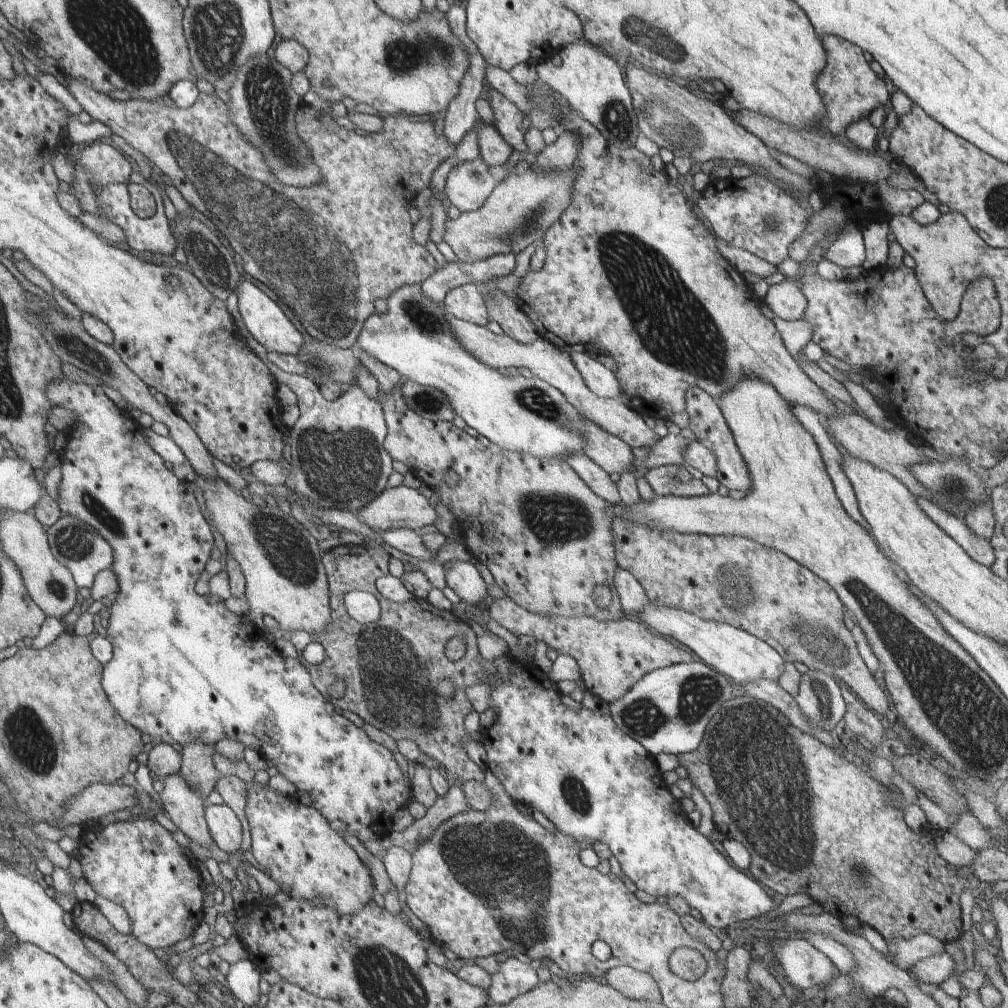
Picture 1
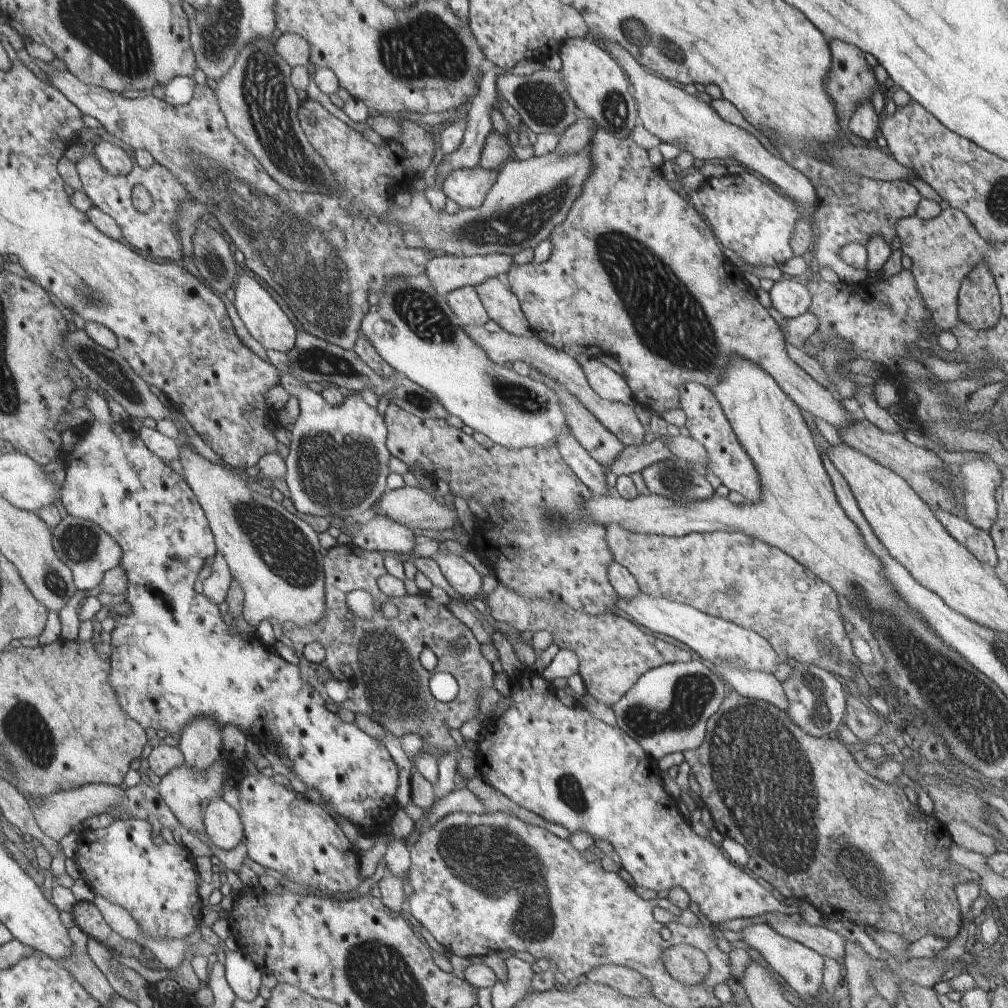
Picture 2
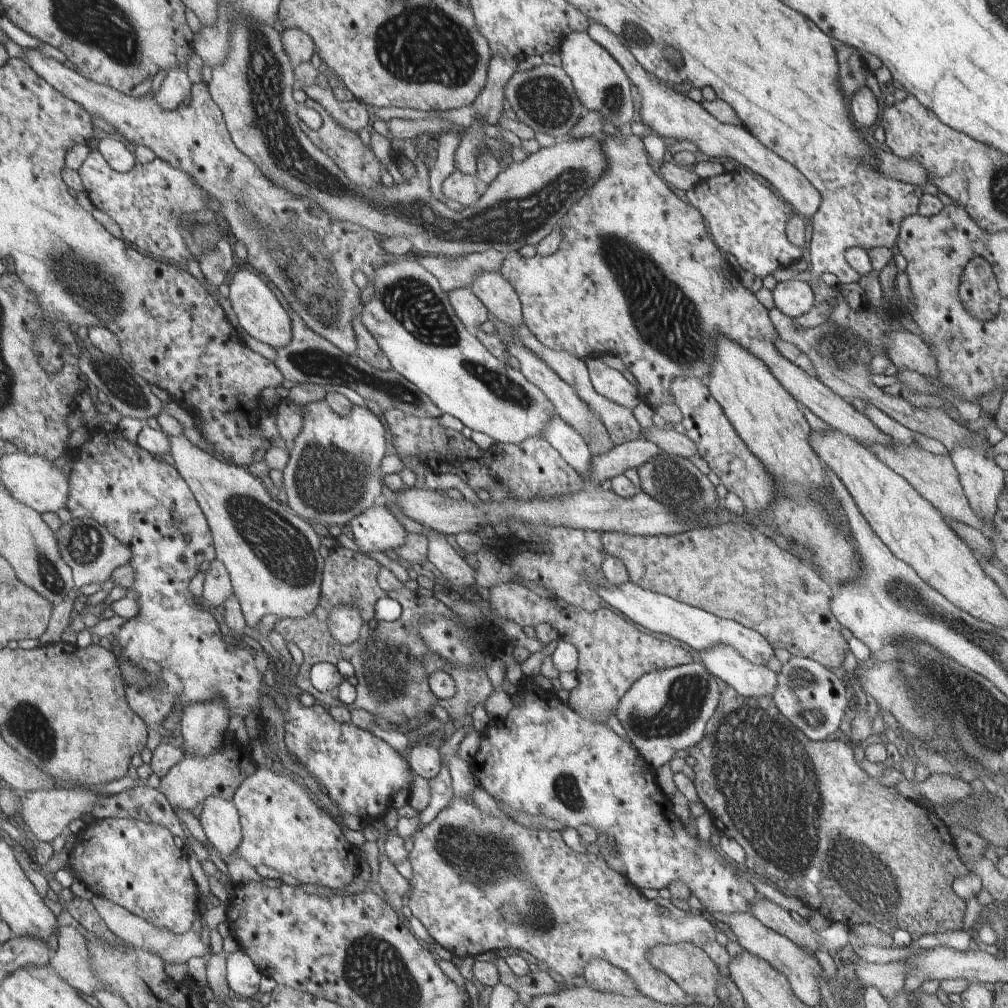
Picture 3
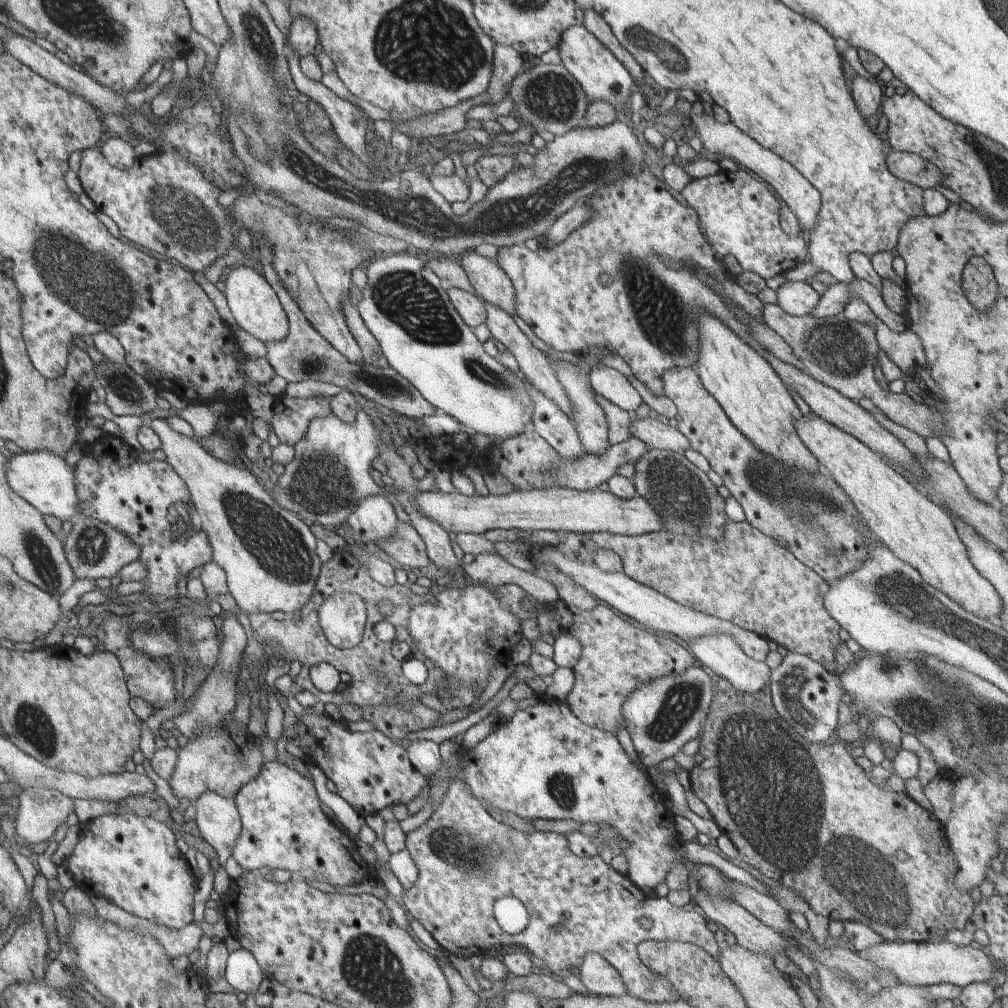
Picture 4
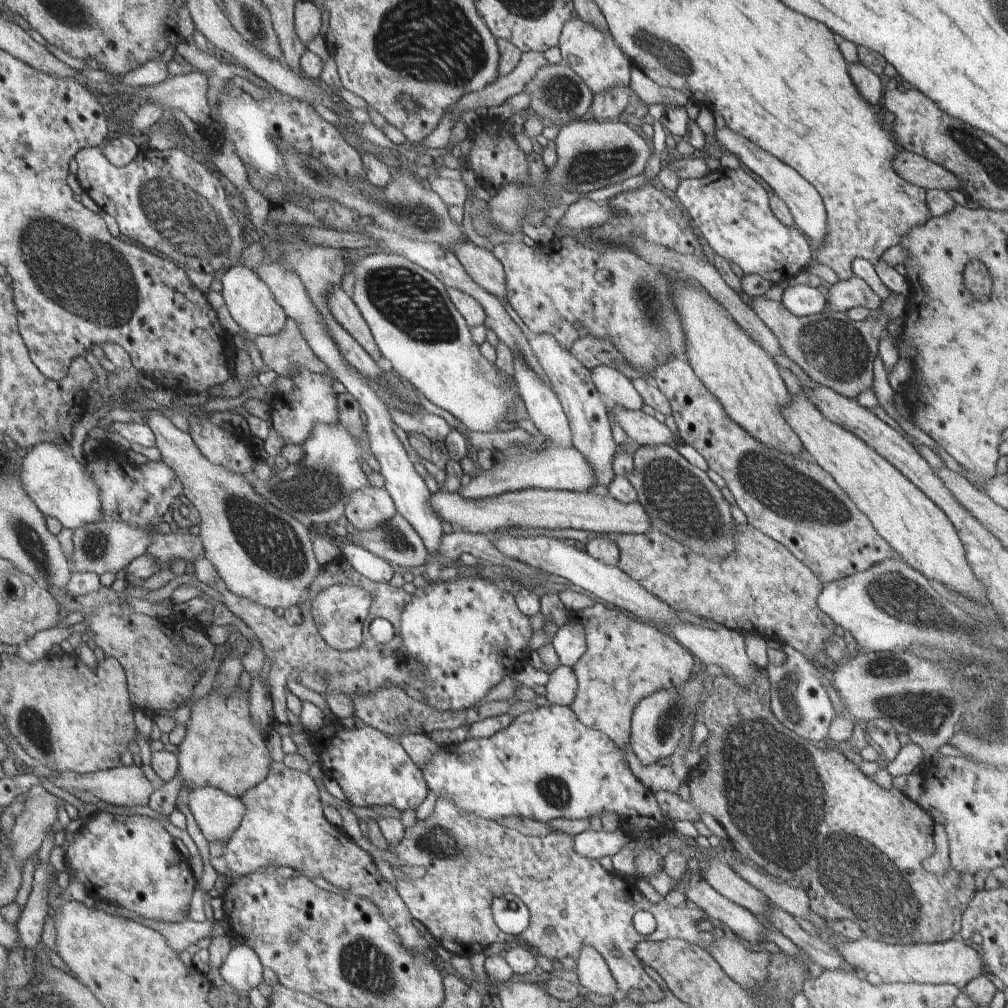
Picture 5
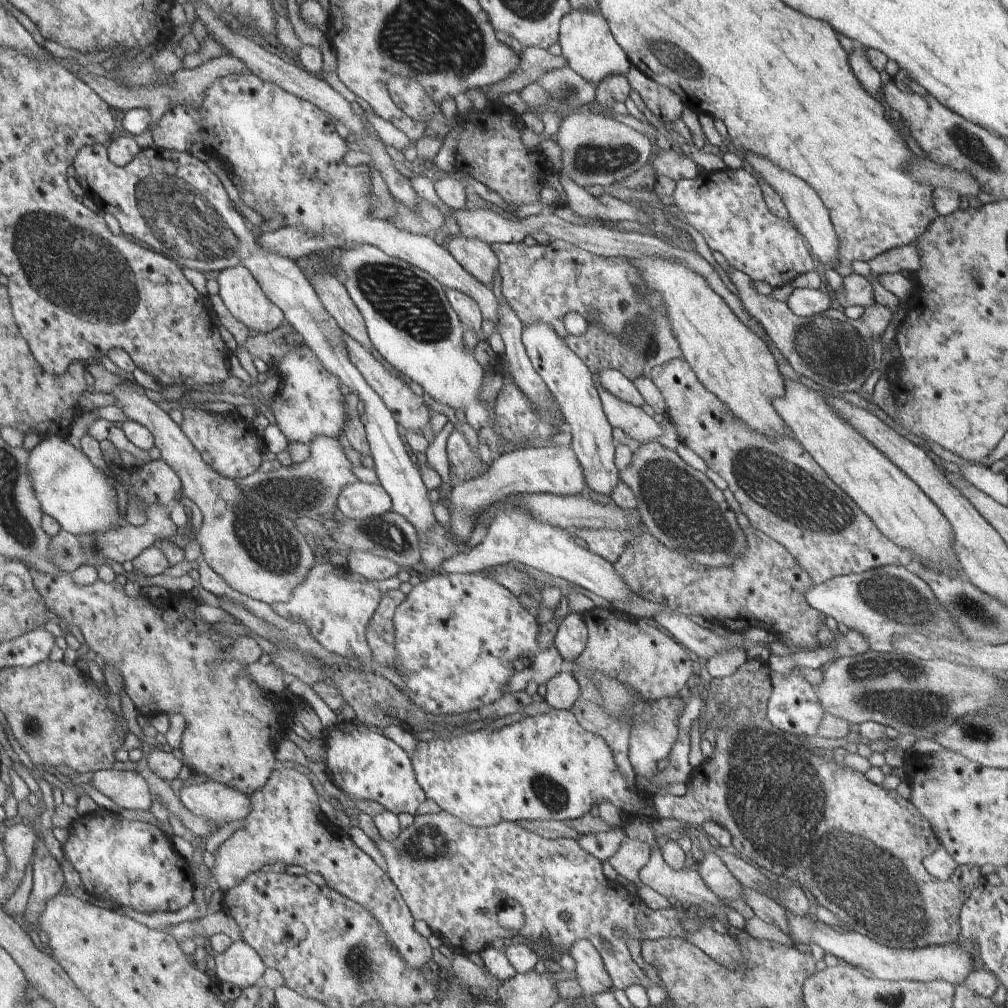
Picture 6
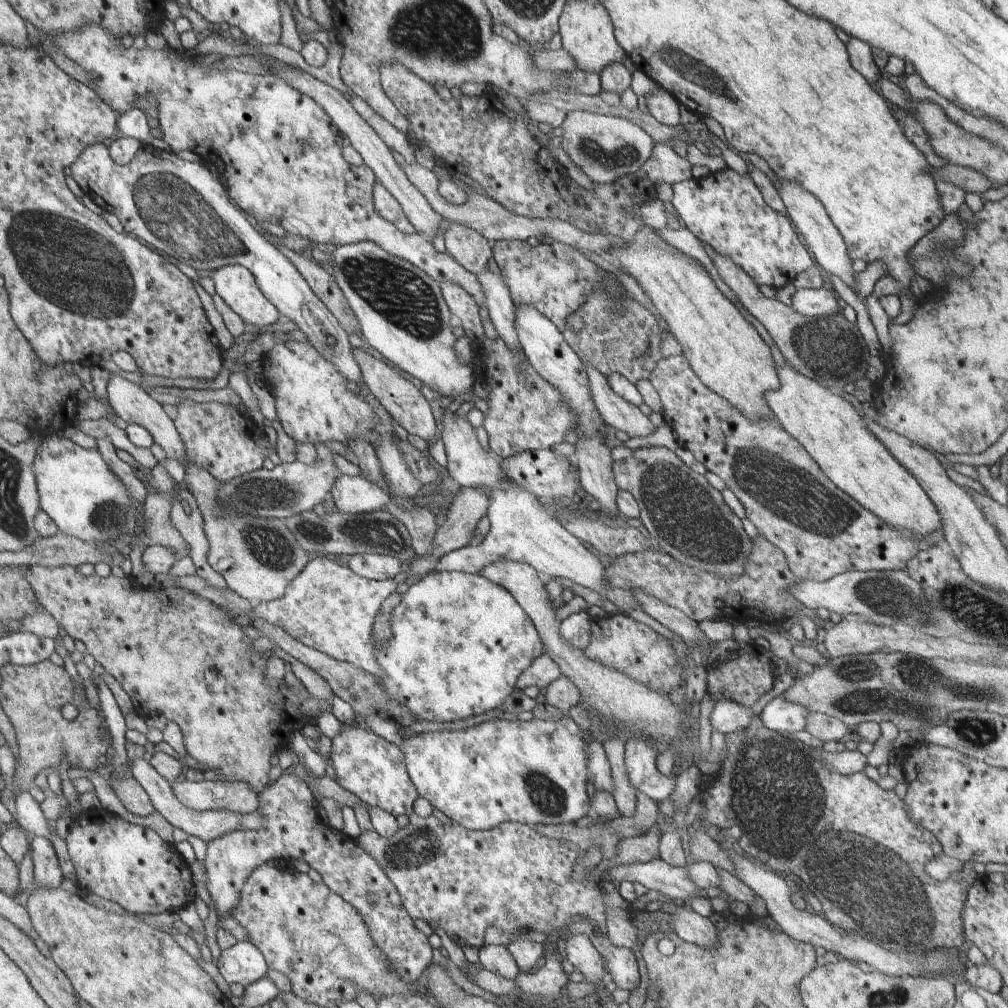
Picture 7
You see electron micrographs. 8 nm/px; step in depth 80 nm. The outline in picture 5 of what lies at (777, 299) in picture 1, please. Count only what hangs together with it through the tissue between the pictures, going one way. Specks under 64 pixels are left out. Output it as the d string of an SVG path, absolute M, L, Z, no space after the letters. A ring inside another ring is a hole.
M808 285L789 286L781 303L797 317L822 313L826 300L823 288Z

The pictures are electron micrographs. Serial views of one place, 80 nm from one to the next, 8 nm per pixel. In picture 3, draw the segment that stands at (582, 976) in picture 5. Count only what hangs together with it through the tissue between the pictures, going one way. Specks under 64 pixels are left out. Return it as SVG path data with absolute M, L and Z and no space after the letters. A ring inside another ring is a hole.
M602 959L591 960L582 976L586 984L601 991L620 993L627 997L640 993L634 979L624 969Z

